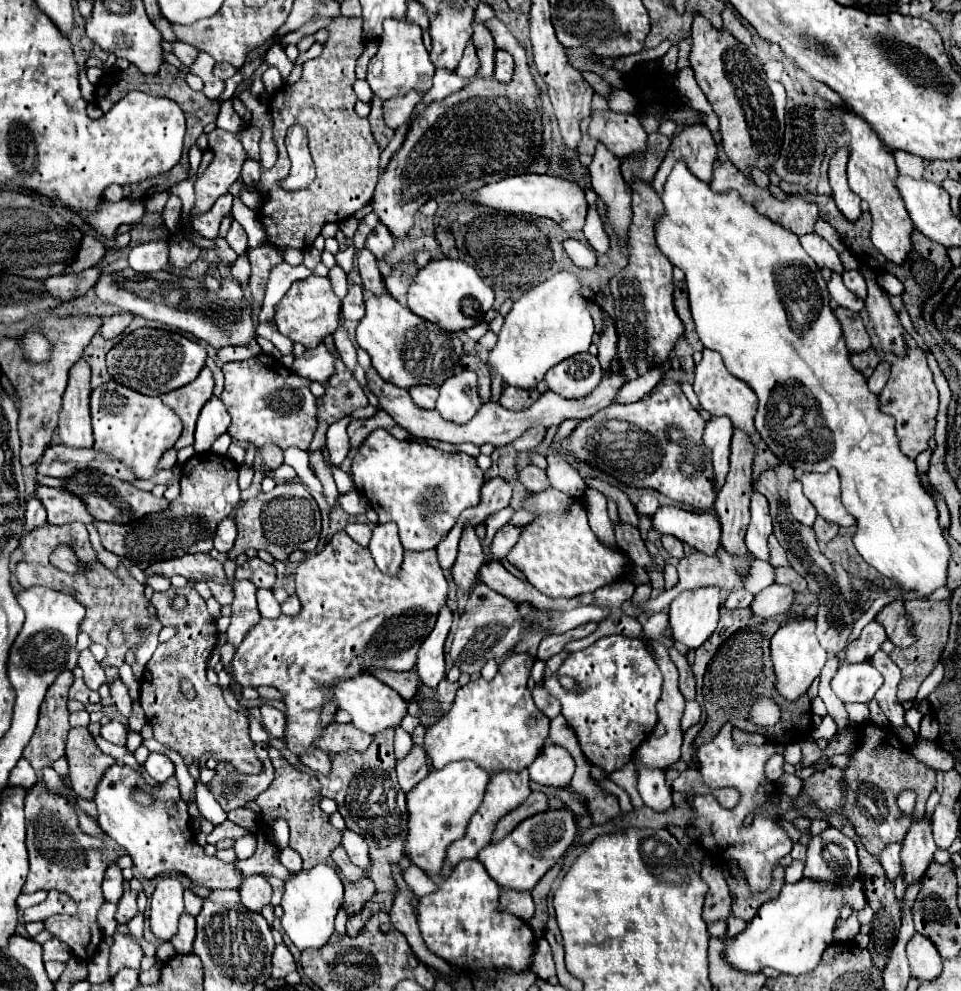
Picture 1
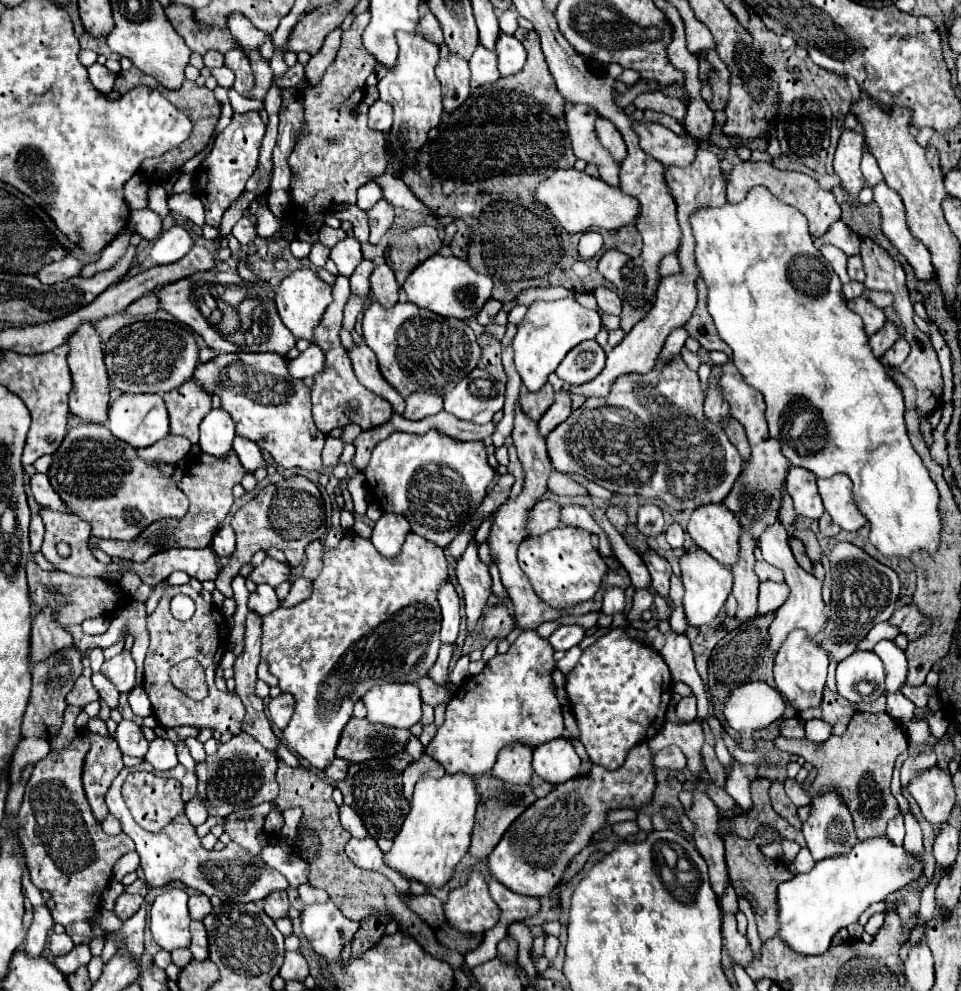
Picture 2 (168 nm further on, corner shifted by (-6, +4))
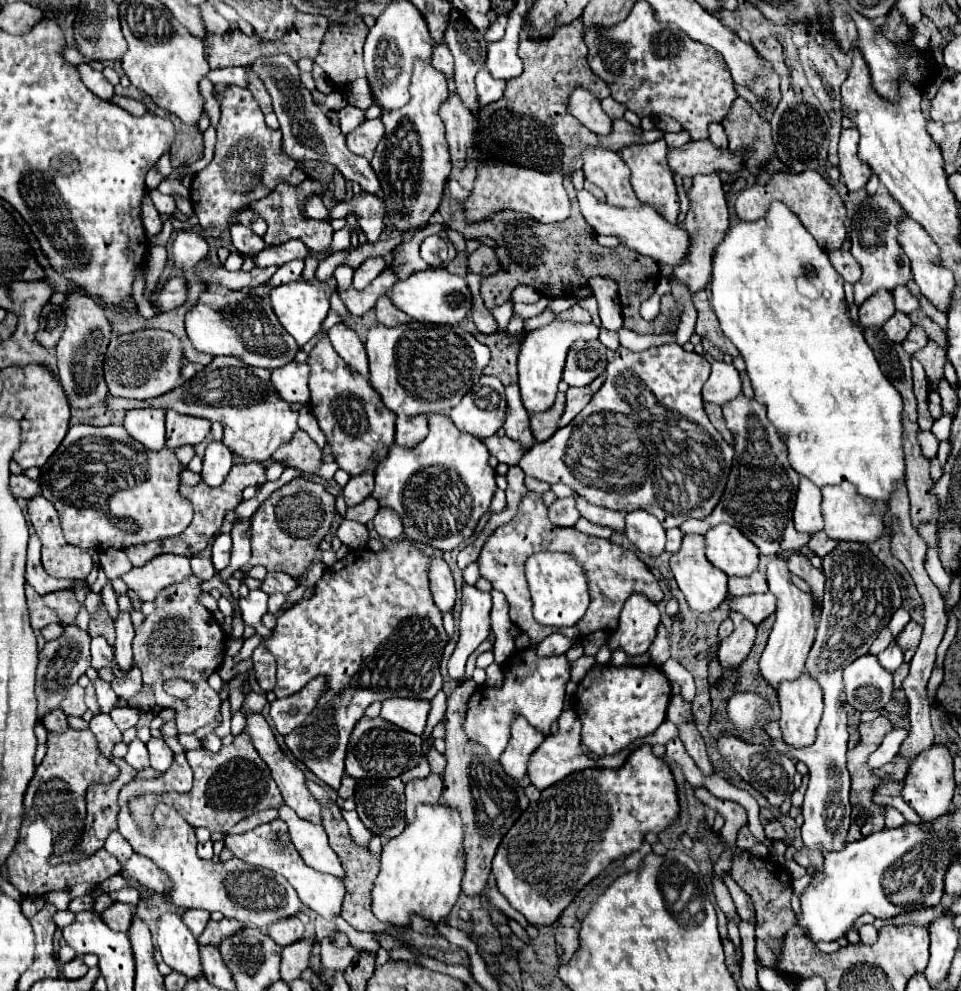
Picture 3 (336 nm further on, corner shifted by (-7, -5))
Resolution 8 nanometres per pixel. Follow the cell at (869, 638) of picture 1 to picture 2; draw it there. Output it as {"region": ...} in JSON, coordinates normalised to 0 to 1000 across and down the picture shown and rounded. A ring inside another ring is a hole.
{"region":[[[923,627],[917,629],[917,631],[911,631],[902,643],[898,647],[894,647],[894,655],[900,655],[900,657],[906,657],[911,649],[919,647],[919,645],[931,645],[935,641],[935,635],[931,635],[929,631],[925,631]]]}

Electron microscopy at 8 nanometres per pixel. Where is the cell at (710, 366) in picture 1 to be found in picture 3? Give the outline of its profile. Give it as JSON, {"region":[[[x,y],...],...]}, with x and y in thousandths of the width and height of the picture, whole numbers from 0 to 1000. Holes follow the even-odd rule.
{"region":[[[770,398],[753,412],[753,424],[758,434],[764,438],[764,466],[762,476],[743,517],[733,525],[714,525],[708,535],[712,539],[733,539],[737,533],[758,527],[772,535],[772,539],[785,547],[791,555],[791,561],[805,561],[810,557],[828,557],[832,555],[843,541],[828,537],[824,529],[824,515],[830,494],[832,480],[820,468],[820,456],[812,444],[807,432],[797,422],[797,410]]]}

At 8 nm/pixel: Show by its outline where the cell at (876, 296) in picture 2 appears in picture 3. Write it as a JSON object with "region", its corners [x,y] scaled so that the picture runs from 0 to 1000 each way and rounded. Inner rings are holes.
{"region":[[[934,289],[930,295],[928,295],[928,301],[930,301],[930,309],[934,315],[941,315],[941,317],[947,317],[949,313],[955,311],[955,301],[951,301],[943,289]]]}

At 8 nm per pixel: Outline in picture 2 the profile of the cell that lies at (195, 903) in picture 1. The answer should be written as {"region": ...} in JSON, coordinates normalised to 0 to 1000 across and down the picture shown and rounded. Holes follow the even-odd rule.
{"region":[[[203,901],[203,903],[197,905],[197,923],[199,923],[199,927],[211,929],[217,921],[220,921],[220,909],[217,909],[215,903]]]}

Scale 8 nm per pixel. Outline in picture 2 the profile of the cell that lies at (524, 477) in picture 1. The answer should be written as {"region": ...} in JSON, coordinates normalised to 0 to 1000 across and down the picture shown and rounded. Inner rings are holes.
{"region":[[[573,475],[571,493],[573,493],[578,499],[592,499],[592,502],[613,499],[613,495],[611,495],[607,489],[602,489],[598,483],[594,483],[592,479],[586,479],[586,477],[578,477],[578,475]]]}

